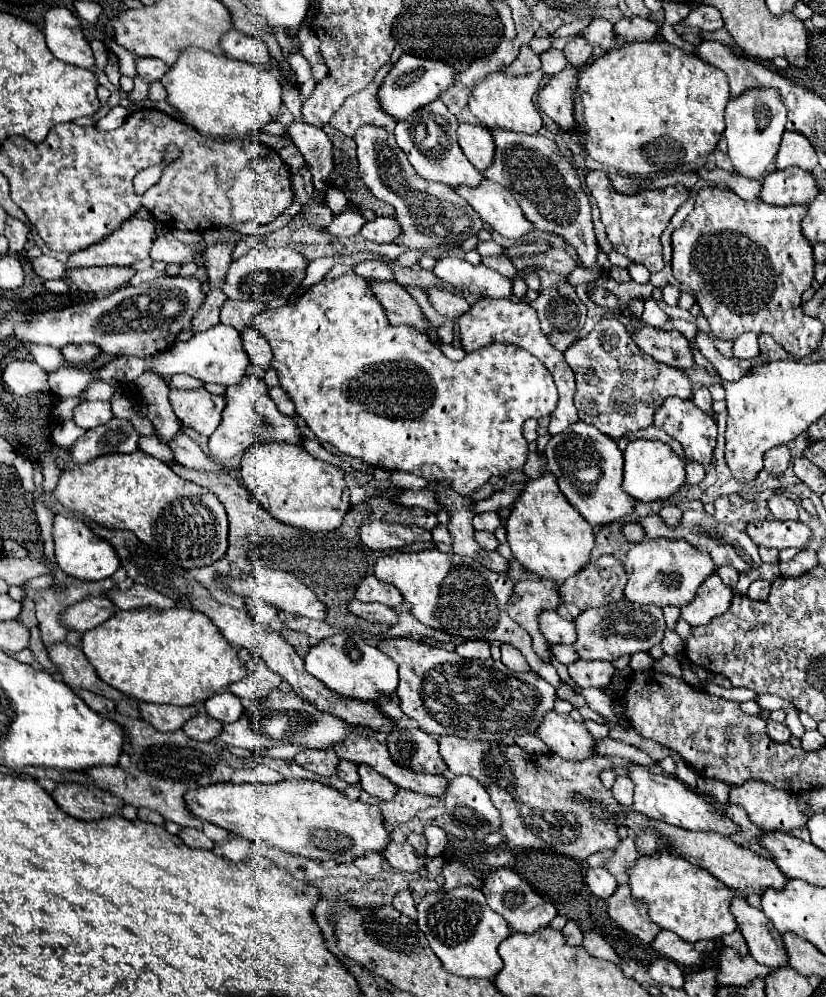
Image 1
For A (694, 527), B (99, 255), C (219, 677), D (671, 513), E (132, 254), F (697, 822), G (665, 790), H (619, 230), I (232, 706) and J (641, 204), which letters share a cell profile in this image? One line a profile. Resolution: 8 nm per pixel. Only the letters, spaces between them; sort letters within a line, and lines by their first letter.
A
B E
C
D
F G
H J
I

